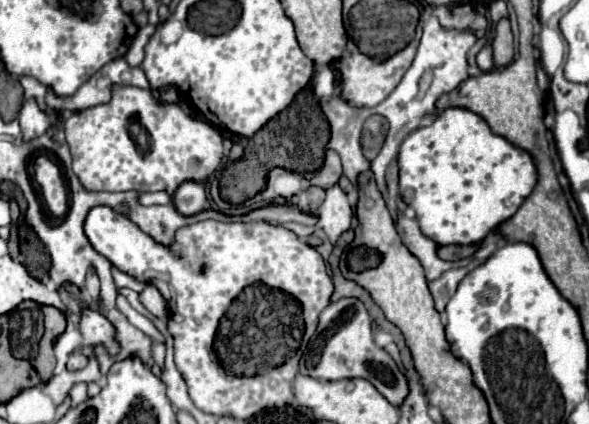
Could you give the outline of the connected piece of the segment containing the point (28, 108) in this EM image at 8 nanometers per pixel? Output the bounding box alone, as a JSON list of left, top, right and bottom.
[18,99,52,141]

